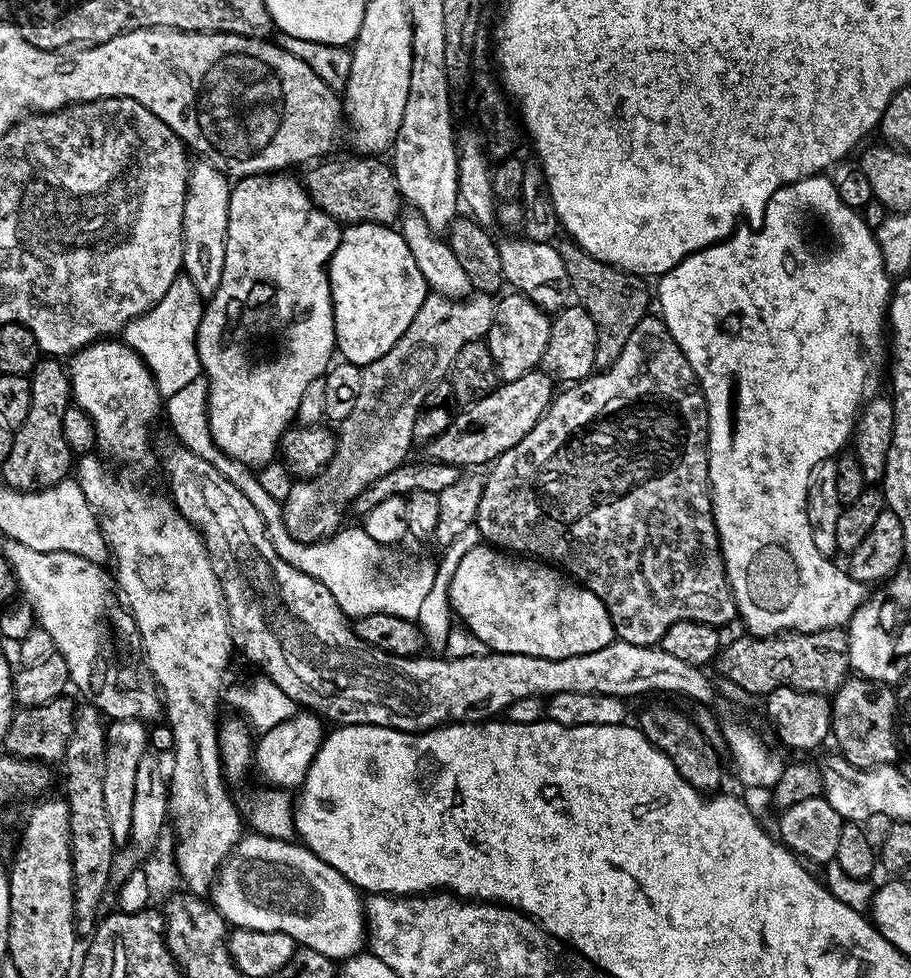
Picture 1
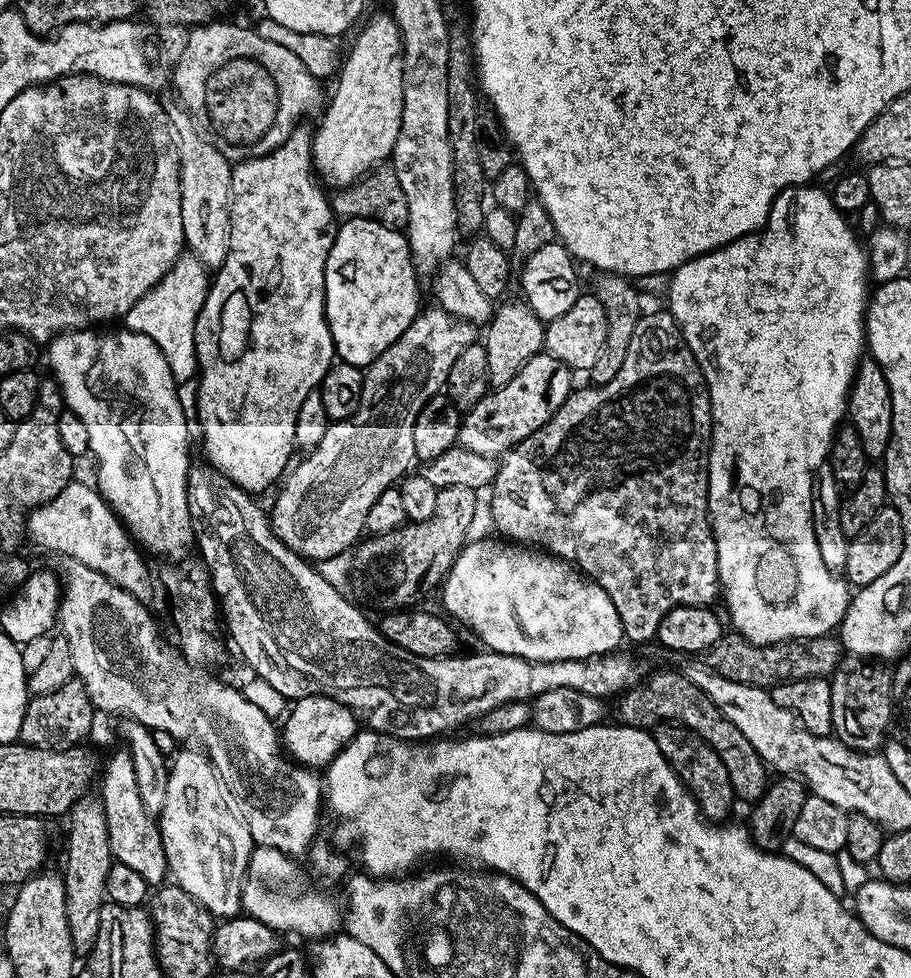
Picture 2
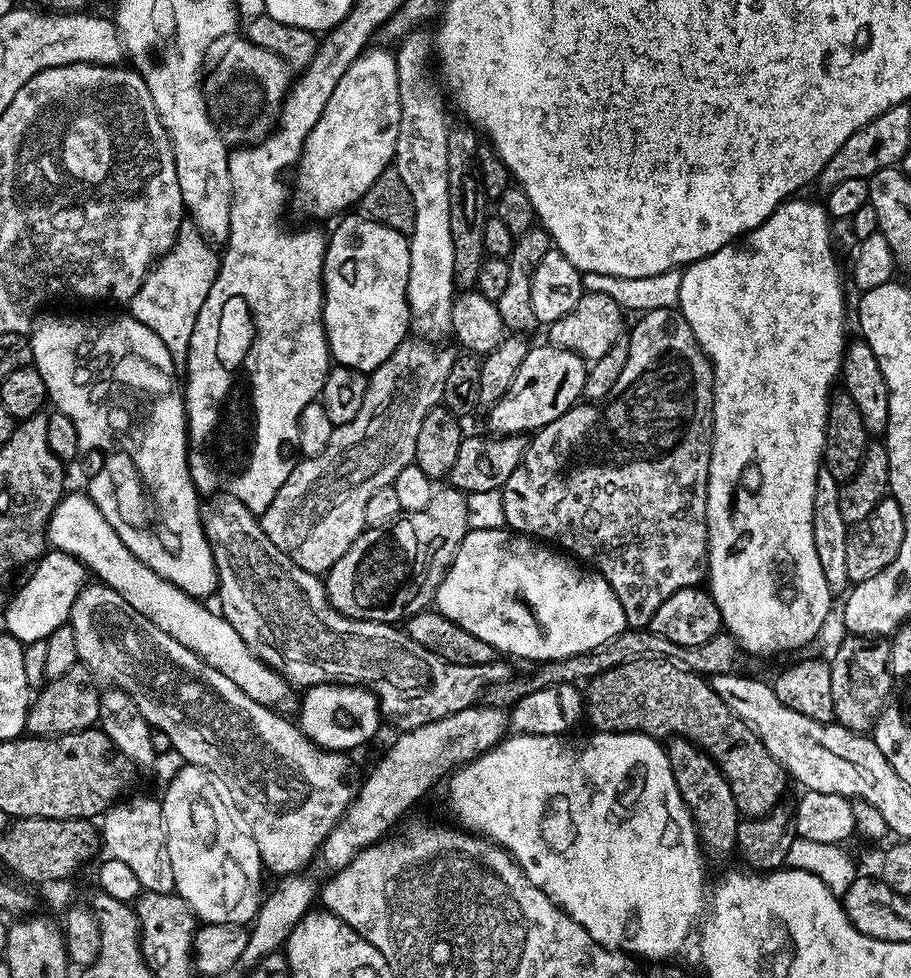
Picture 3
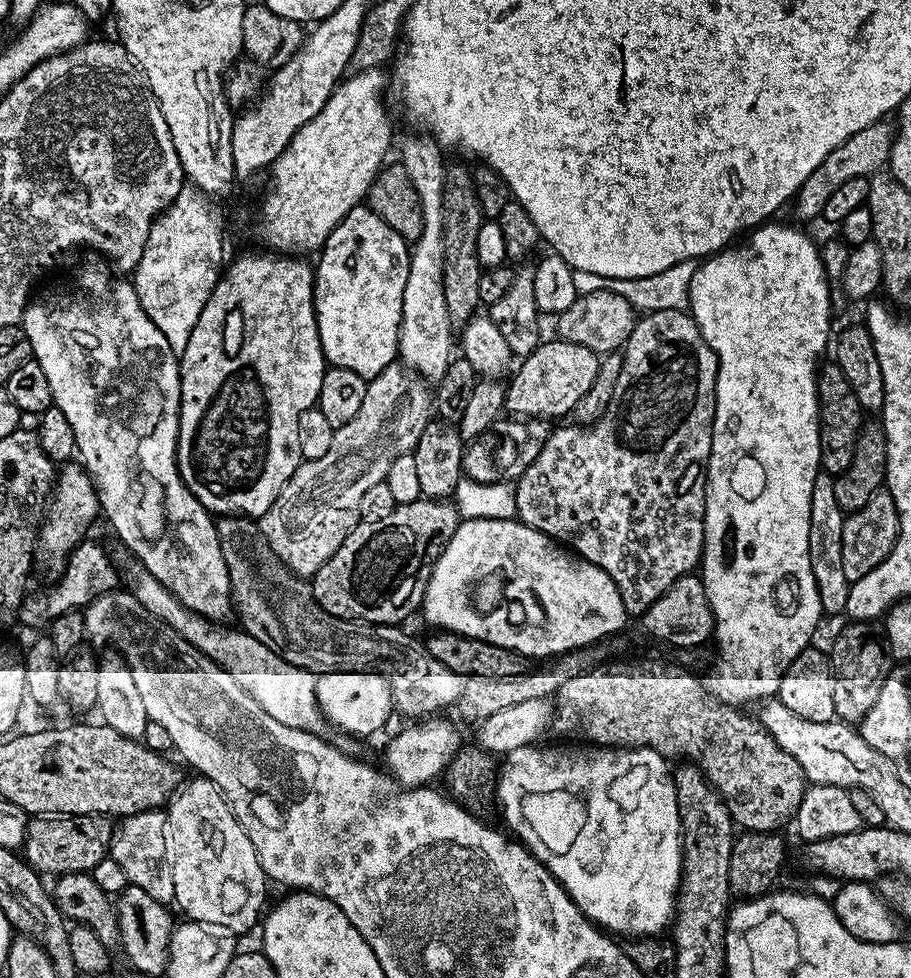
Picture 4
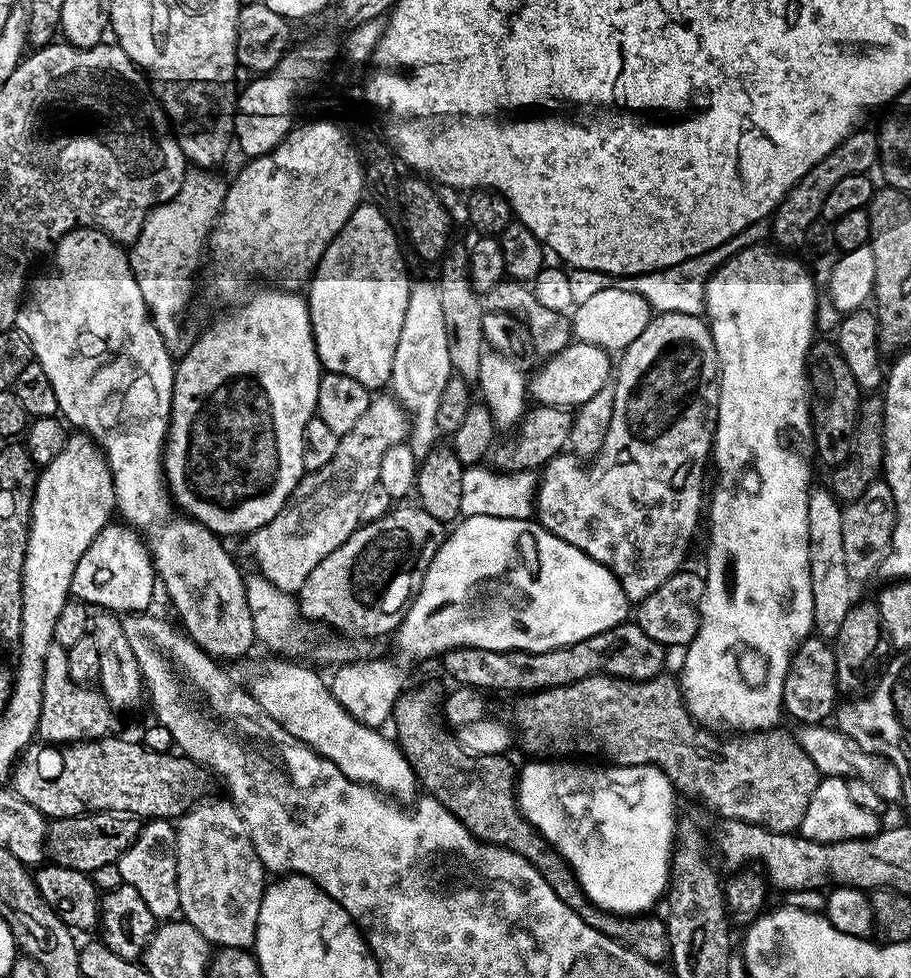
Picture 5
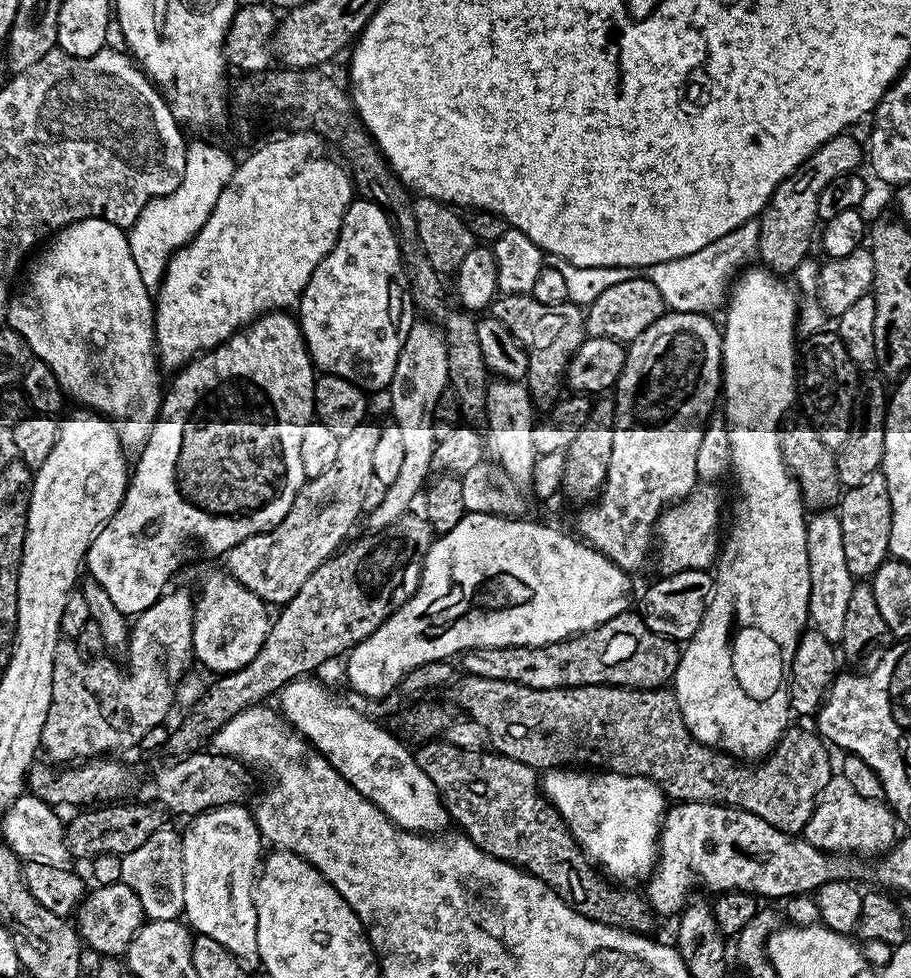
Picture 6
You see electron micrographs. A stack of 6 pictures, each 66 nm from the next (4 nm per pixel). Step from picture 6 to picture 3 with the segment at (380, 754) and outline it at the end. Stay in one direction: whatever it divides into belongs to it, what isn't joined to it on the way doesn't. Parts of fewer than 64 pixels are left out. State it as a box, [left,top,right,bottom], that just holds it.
[46,491,290,709]

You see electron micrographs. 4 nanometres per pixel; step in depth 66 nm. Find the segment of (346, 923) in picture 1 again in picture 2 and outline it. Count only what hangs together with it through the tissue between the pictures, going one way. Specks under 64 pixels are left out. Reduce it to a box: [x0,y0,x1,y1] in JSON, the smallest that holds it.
[240,847,342,938]

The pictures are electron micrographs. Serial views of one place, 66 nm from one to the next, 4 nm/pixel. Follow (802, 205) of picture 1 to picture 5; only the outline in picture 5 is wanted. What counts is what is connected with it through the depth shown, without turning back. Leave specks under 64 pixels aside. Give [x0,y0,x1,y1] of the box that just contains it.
[678,243,818,734]

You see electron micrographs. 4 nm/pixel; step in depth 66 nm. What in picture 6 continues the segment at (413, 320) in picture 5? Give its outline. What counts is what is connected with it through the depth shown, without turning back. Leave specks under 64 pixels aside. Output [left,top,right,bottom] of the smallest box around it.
[367,322,448,530]

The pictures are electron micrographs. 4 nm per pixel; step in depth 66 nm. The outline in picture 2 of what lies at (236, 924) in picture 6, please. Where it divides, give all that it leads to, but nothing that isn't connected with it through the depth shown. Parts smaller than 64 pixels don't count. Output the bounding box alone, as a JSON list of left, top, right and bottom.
[158,750,252,918]

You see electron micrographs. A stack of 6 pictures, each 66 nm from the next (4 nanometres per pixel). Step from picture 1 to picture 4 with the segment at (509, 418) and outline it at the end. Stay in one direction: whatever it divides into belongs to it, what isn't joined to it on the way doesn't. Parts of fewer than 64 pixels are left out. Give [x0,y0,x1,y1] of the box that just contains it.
[506,338,600,418]

